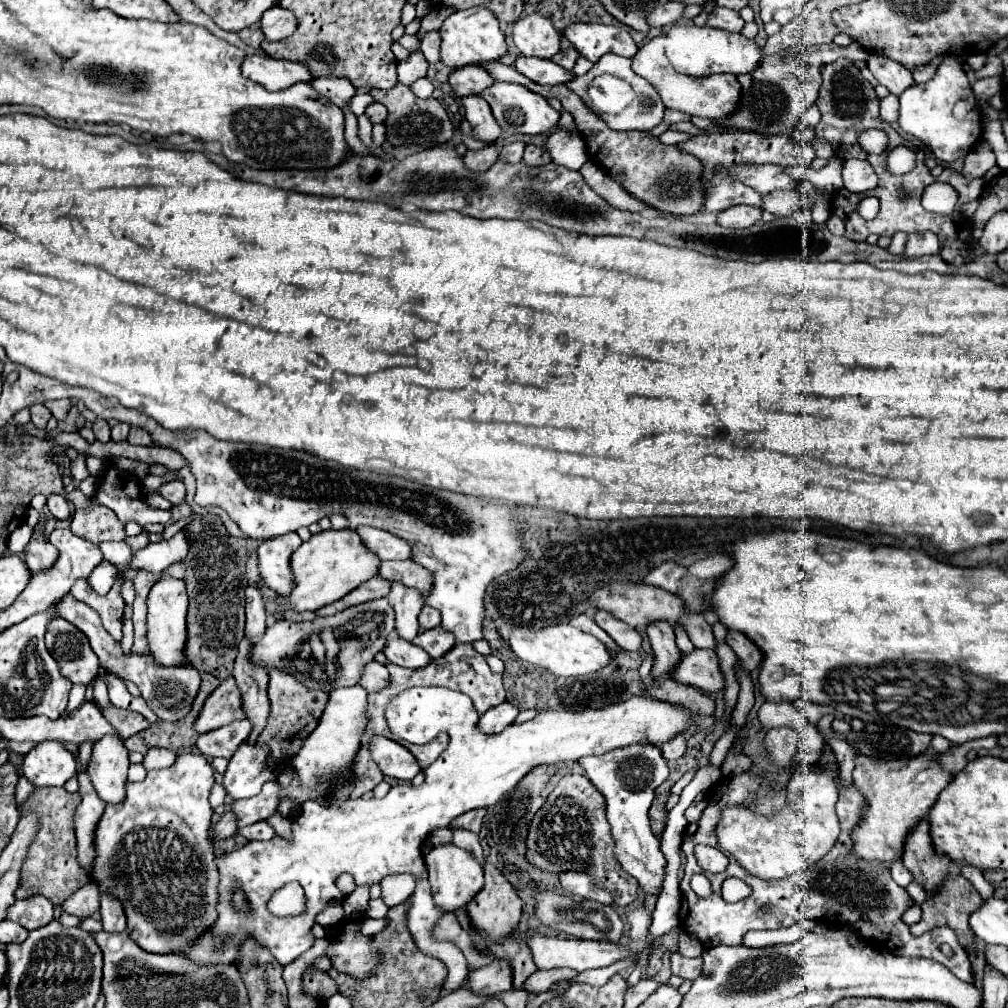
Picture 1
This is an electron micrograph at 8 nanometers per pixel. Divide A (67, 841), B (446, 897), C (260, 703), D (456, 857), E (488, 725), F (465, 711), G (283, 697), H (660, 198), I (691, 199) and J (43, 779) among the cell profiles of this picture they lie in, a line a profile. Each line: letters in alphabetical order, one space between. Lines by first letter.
A
B D
C
E
F
G
H I
J

